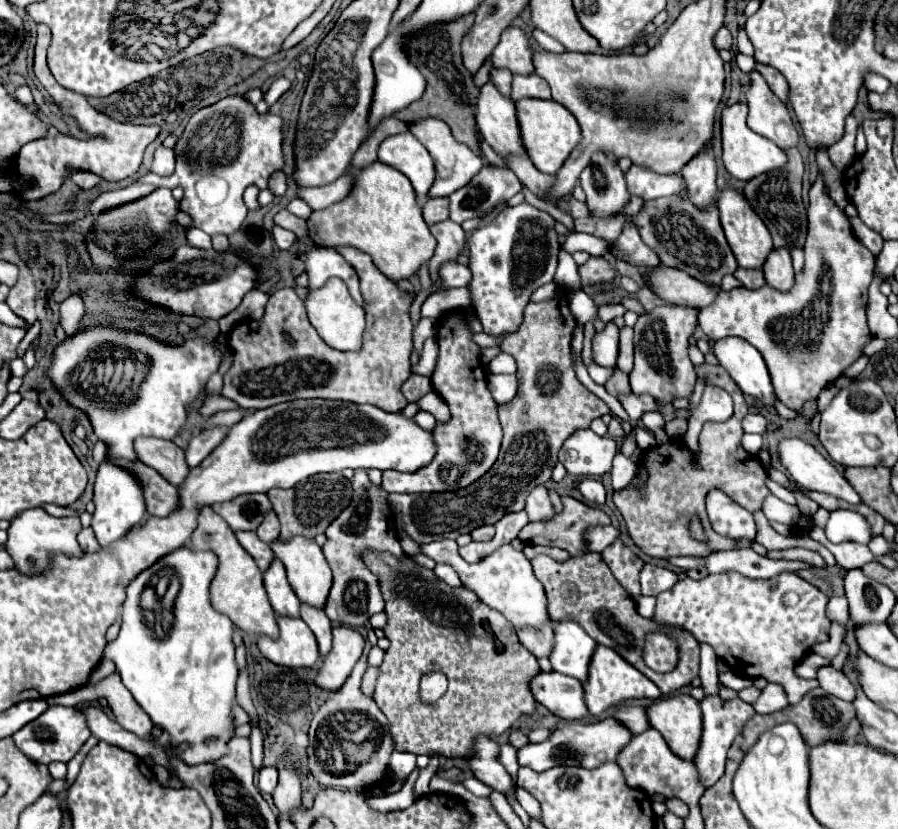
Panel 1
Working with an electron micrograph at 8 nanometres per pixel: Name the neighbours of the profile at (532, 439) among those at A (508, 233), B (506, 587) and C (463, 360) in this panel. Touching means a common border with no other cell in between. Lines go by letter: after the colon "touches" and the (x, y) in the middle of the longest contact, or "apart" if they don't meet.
A: touches (521, 322)
B: touches (439, 539)
C: touches (476, 479)

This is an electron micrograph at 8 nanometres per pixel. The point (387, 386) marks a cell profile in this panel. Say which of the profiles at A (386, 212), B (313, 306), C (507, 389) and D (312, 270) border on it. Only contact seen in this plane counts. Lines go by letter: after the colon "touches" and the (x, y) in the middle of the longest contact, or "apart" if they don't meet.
A: touches (371, 259)
B: touches (323, 339)
C: apart
D: touches (355, 273)

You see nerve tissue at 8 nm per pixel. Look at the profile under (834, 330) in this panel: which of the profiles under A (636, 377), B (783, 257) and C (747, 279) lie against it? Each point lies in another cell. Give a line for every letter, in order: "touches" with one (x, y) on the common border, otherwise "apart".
A: touches (697, 316)
B: touches (780, 289)
C: touches (754, 289)

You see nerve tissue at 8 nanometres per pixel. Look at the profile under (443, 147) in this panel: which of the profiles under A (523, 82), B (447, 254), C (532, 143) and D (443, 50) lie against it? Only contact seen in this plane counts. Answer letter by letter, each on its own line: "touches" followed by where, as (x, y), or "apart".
A: apart
B: apart
C: apart
D: touches (450, 130)

